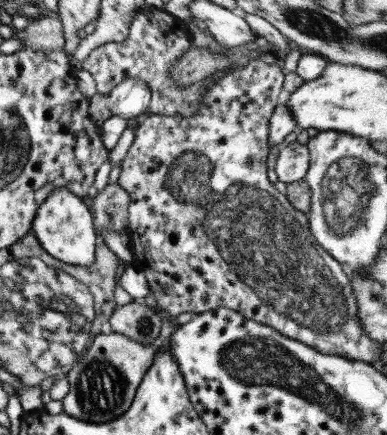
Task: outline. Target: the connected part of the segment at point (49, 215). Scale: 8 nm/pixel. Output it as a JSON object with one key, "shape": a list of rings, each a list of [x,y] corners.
{"shape":[[[58,189],[40,205],[31,231],[50,256],[70,265],[86,267],[94,263],[94,250],[100,239],[93,223],[92,209],[85,197],[78,197],[68,189]]]}

